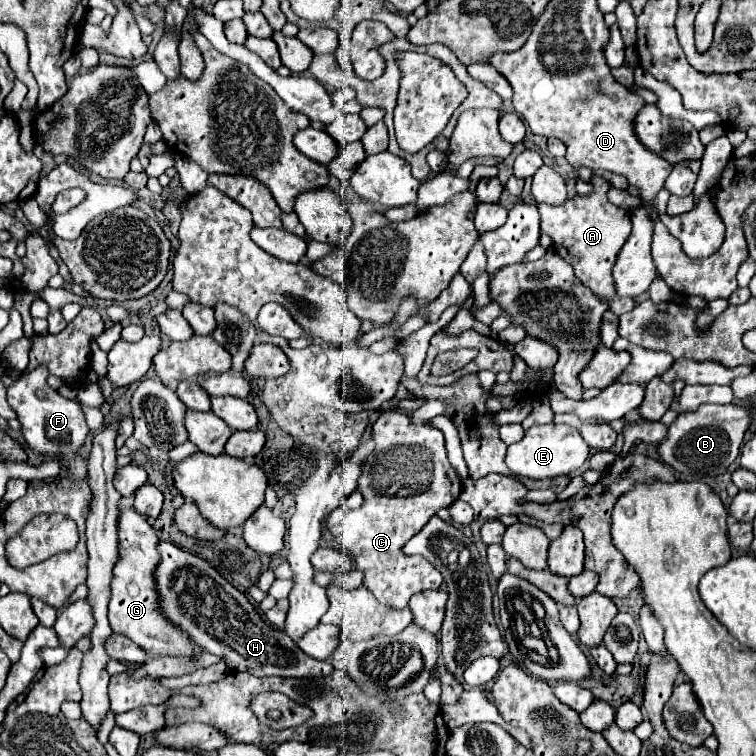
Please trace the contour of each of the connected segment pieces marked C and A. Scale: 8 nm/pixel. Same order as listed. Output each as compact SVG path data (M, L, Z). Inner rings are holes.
M387 410L383 412L377 422L373 424L373 438L375 438L375 450L365 460L365 476L361 476L359 490L365 496L365 504L359 510L345 510L345 500L327 518L327 530L333 536L333 544L347 552L355 564L357 570L363 572L363 586L367 586L373 596L395 610L407 608L407 602L413 594L429 588L439 588L443 582L441 572L425 558L421 556L407 556L403 554L403 546L423 528L429 520L429 508L447 508L451 506L461 492L461 478L453 470L453 466L447 460L445 452L445 440L441 430L429 426L429 424L413 424L409 416Z
M593 176L591 184L595 190L589 196L575 196L571 200L565 200L561 206L549 206L549 204L539 204L539 214L541 214L541 232L551 236L553 248L559 256L563 256L575 270L577 280L581 280L585 286L589 286L597 296L609 298L611 300L611 312L617 316L629 312L635 304L633 298L619 298L613 292L613 276L611 268L615 264L617 252L621 250L621 244L625 244L631 228L629 212L623 208L613 206L607 200L607 190L609 182L603 180L601 176Z

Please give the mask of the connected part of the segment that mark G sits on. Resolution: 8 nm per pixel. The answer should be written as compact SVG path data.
M121 508L119 520L117 520L117 540L119 540L119 558L113 568L113 580L111 580L111 600L109 600L109 622L113 632L121 632L129 636L135 644L139 644L151 658L157 656L193 656L199 652L189 638L183 634L181 628L175 628L169 624L161 614L157 606L157 594L153 584L153 568L157 566L157 534L147 524L147 520L129 508Z

